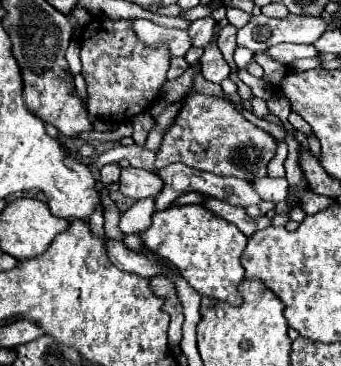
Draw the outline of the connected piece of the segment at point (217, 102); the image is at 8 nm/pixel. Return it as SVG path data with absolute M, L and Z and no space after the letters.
M191 92L175 118L175 124L165 132L157 152L155 168L165 168L173 162L187 164L201 172L217 176L235 176L243 180L263 178L267 164L275 156L277 142L271 134L249 122L229 100Z

